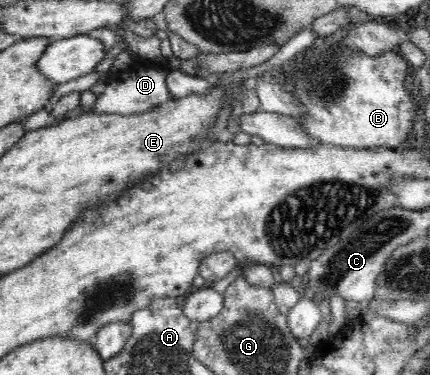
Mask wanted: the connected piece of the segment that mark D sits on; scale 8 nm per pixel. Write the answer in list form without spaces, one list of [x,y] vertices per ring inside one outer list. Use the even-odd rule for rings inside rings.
[[[137,59],[123,73],[117,73],[106,82],[103,93],[97,97],[92,113],[98,115],[118,114],[118,115],[140,115],[141,113],[154,111],[167,103],[169,99],[174,99],[167,86],[167,75],[170,69],[165,65],[155,65],[153,62]]]

